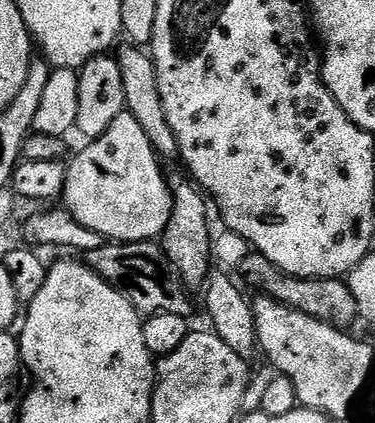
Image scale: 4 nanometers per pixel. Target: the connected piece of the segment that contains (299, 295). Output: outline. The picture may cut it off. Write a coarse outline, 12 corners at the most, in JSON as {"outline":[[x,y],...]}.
{"outline":[[260,252],[238,262],[251,288],[286,308],[350,329],[359,311],[339,278],[301,278]]}

